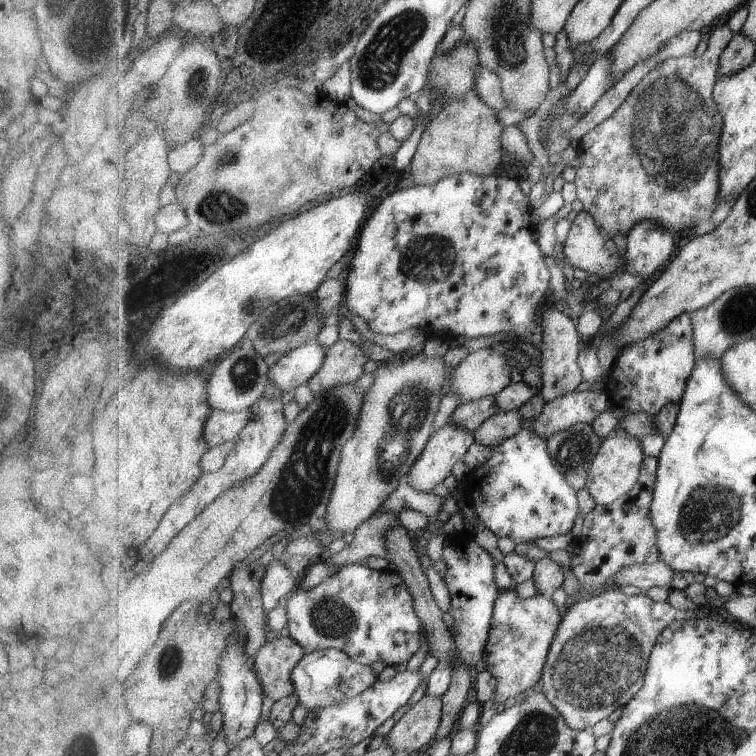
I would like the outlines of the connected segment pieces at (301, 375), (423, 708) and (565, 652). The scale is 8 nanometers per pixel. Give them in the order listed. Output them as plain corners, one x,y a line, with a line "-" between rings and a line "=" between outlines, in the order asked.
316,342
301,346
270,368
269,377
282,391
294,390
296,386
309,383
311,378
321,370
328,354
328,348
323,348
=
426,695
396,722
385,742
395,752
408,751
414,755
425,750
438,735
443,706
441,697
=
607,588
604,593
583,602
576,602
568,610
564,610
563,621
550,649
543,672
542,690
550,698
550,702
558,709
567,724
574,729
588,730
600,721
609,718
617,708
624,708
645,685
651,654
662,633
675,622
686,622
703,618
707,613
713,616
726,615
711,610
685,611
677,609
668,601
655,601
649,596
640,594
627,596
620,588

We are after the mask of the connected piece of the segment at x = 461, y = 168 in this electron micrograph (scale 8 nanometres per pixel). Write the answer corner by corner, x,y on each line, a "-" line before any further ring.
475,87
465,93
462,99
454,99
442,107
435,118
426,125
421,143
411,164
411,176
413,176
411,184
433,185
443,178
462,173
472,173
478,176
494,175
503,158
502,137
507,128
497,118
498,108
487,105

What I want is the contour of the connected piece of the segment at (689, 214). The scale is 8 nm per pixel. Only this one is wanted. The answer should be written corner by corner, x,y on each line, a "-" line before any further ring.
726,24
719,26
709,37
708,48
702,56
695,54
683,57
672,57
661,62
655,70
633,90
629,99
600,126
591,130
577,146
578,156
581,160
581,166
577,169
574,183
577,186
577,195
586,212
594,217
596,224
612,239
621,235
629,235
634,227
646,221
655,222
664,230
671,231
681,240
693,230
698,223
709,221
717,204
720,202
720,193
722,192
722,164
720,163
720,145
722,144
722,129
724,126
722,113
714,98
715,86
720,78
720,60
726,52
731,40
736,36
733,30

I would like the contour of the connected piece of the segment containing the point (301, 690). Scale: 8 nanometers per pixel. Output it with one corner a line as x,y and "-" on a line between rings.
322,649
306,654
294,669
292,680
300,704
309,712
315,712
355,699
376,684
378,676
375,676
371,666
355,661
344,651

